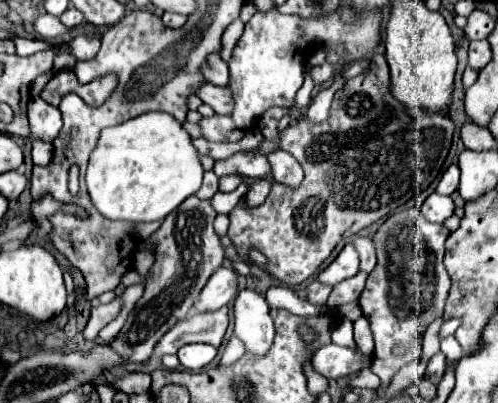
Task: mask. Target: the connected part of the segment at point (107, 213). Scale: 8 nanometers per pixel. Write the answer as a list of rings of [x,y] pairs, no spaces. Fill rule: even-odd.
[[[145,112],[123,124],[105,128],[101,132],[97,148],[91,152],[87,166],[87,188],[93,206],[109,220],[125,222],[155,222],[171,214],[183,200],[193,196],[201,188],[203,168],[197,158],[197,150],[191,144],[189,134],[181,124],[165,112]]]

